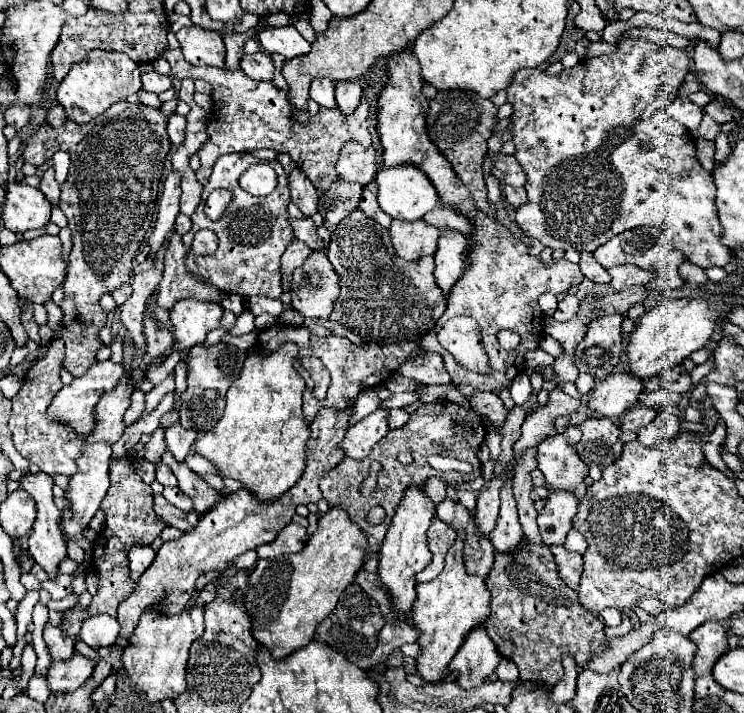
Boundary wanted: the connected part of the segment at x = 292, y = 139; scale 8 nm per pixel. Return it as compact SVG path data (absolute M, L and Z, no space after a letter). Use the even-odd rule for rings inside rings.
M180 48L176 50L164 50L162 58L166 58L172 66L172 76L182 80L184 76L190 78L204 78L212 84L212 116L208 122L208 140L198 150L200 156L200 170L196 178L206 184L208 176L212 172L214 162L222 154L230 152L250 152L254 148L272 148L276 152L290 154L292 160L298 164L298 168L312 180L332 180L334 178L334 162L338 160L338 152L346 140L358 140L362 144L372 142L372 134L376 134L378 128L378 96L374 98L362 98L358 108L352 114L342 114L338 108L320 108L316 116L308 120L308 124L298 124L288 112L288 106L284 104L284 92L276 88L272 82L256 82L248 78L242 70L222 70L214 66L190 66L190 62L184 60L184 54Z

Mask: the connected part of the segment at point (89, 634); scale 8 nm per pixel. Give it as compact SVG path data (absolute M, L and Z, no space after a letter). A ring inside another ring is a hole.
M96 614L84 620L78 638L86 642L90 648L100 648L100 646L112 646L118 638L118 632L120 624L116 618L106 614Z

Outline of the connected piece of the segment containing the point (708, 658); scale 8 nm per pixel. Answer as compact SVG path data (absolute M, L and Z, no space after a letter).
M718 620L704 622L692 632L692 640L698 646L694 658L694 672L696 672L696 688L694 696L722 696L724 690L712 678L712 666L716 658L720 658L728 648L728 628Z

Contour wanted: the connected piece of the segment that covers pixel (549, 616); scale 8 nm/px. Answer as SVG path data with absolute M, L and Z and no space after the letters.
M528 544L526 552L520 554L496 552L486 586L492 594L492 608L486 620L488 636L502 656L516 662L520 680L540 680L556 686L564 676L564 656L572 656L576 670L582 670L582 662L590 662L606 646L604 624L578 602L578 594L570 586L560 582L550 548Z

